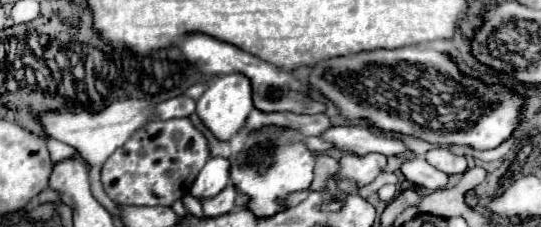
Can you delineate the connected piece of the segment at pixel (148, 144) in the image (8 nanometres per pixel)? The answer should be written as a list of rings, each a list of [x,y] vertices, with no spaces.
[[[188,118],[152,120],[104,162],[102,186],[118,206],[172,206],[188,194],[208,156],[204,134]]]

